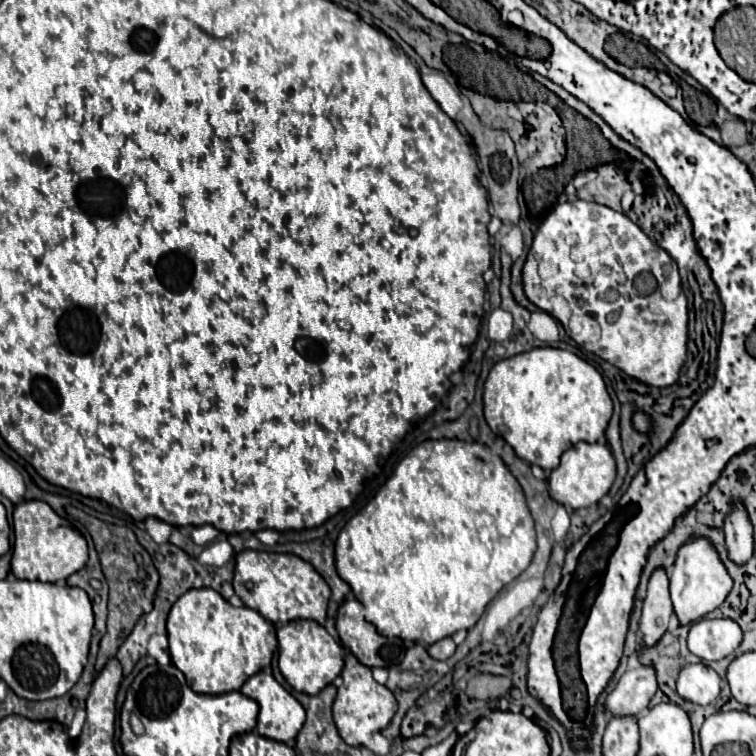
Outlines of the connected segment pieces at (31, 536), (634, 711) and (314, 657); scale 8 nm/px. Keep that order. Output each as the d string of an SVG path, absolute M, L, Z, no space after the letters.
M22 501L14 509L14 551L12 551L12 573L18 579L28 581L64 581L72 573L80 571L88 561L88 545L86 539L72 527L64 525L62 519L52 511L52 507L44 501Z
M642 665L634 671L626 671L618 681L618 687L608 695L606 709L610 715L638 715L648 707L658 689L654 665Z
M294 621L278 629L278 647L280 647L280 673L292 685L292 689L318 695L326 685L330 685L342 671L342 647L338 641L316 621Z

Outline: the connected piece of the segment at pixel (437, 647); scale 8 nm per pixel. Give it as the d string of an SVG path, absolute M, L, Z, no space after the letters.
M446 637L446 639L442 639L442 641L428 647L428 653L434 659L448 659L448 657L454 655L454 651L456 651L456 645L454 645L454 641L450 637Z

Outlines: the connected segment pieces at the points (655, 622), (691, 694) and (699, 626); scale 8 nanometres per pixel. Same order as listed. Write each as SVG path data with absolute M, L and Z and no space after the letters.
M656 567L648 581L648 595L644 599L640 633L644 645L654 645L668 629L670 615L672 615L672 601L670 601L670 583L664 567Z
M704 663L688 665L678 677L678 695L696 705L708 705L720 695L720 675Z
M700 619L690 625L688 649L704 661L718 661L742 643L742 631L732 619Z

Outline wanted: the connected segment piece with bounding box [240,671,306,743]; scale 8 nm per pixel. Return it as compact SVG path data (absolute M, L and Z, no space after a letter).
M260 671L256 675L252 675L240 689L246 697L254 699L258 705L260 705L260 713L258 713L258 733L268 737L268 739L274 739L274 741L290 741L298 735L300 727L304 725L304 719L306 719L306 711L304 707L272 677L272 673L268 671Z

